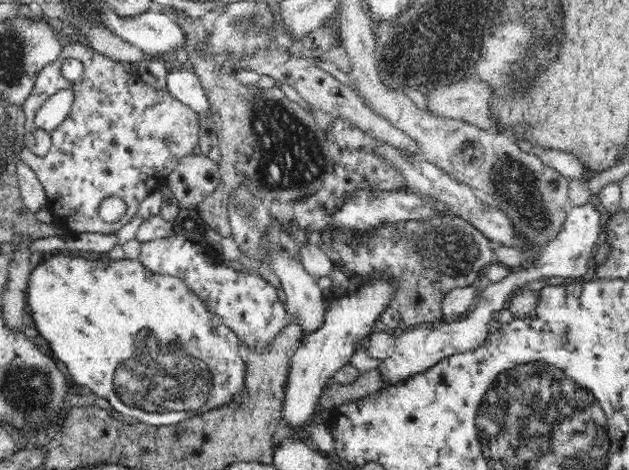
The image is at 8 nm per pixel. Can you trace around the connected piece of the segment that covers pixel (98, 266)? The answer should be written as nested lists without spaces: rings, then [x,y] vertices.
[[[54,254],[45,257],[30,272],[27,296],[37,330],[50,344],[52,354],[60,360],[72,379],[82,388],[94,392],[98,398],[107,399],[110,405],[127,419],[138,420],[151,426],[169,426],[195,418],[208,411],[222,410],[222,408],[242,410],[250,402],[245,351],[238,337],[224,325],[218,315],[210,312],[202,304],[202,301],[190,291],[182,280],[174,276],[155,275],[144,269],[138,259],[124,258],[120,261],[109,261],[103,258],[93,261],[92,259]]]

